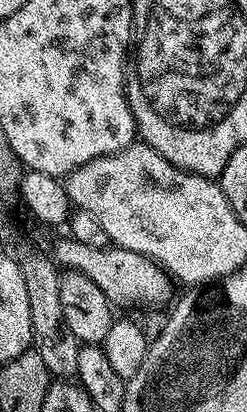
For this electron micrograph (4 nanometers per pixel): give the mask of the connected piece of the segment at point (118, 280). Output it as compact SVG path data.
M71 236L64 237L54 245L53 260L61 268L80 272L88 279L92 279L113 306L120 308L126 305L160 305L169 299L172 285L174 286L173 280L156 261L150 260L148 256L113 245L102 248L91 247Z

